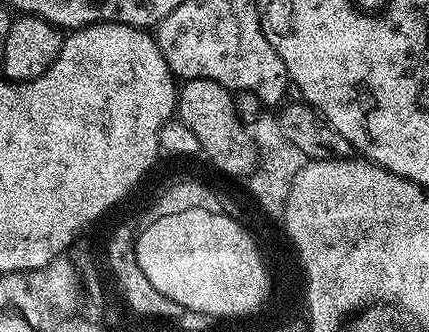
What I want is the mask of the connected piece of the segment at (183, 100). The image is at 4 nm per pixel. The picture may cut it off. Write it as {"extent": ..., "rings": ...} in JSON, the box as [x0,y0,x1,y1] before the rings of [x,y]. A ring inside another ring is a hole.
{"extent":[176,79,254,171],"rings":[[[207,79],[185,80],[176,95],[176,115],[184,125],[192,129],[192,133],[196,133],[199,147],[210,155],[214,155],[214,163],[222,163],[226,171],[250,171],[250,167],[254,167],[254,151],[250,151],[250,143],[246,135],[242,135],[240,127],[243,124],[234,108],[234,95],[227,87],[221,87],[216,81]]]}

